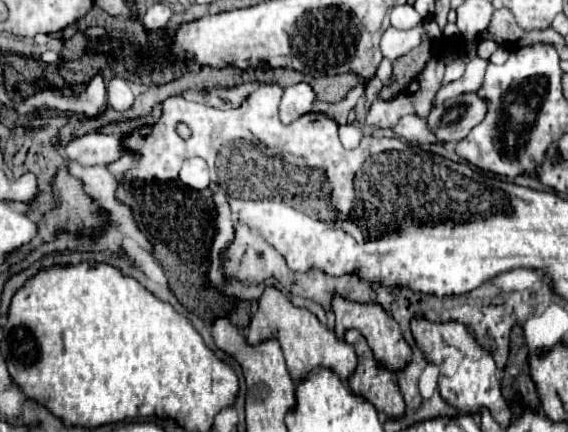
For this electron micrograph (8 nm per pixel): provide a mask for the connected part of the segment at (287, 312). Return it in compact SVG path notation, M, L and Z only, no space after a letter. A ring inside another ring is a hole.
M273 287L265 289L259 301L257 313L253 315L249 331L247 331L249 345L259 345L269 339L279 341L281 351L287 361L289 375L295 383L303 381L307 373L313 371L315 367L325 367L333 371L335 375L339 375L341 381L347 381L357 367L357 355L349 343L343 343L335 333L331 333L325 325L321 325L319 319L311 311L291 305L289 299L279 289L273 289Z

